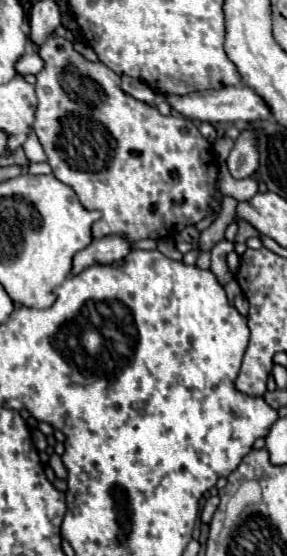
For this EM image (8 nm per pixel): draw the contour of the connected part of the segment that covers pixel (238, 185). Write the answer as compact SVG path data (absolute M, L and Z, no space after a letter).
M218 161L219 173L218 173L218 188L220 185L220 191L228 192L230 197L234 197L236 201L248 201L252 199L252 195L258 193L258 181L254 177L248 177L248 179L234 179L225 164L225 161Z

